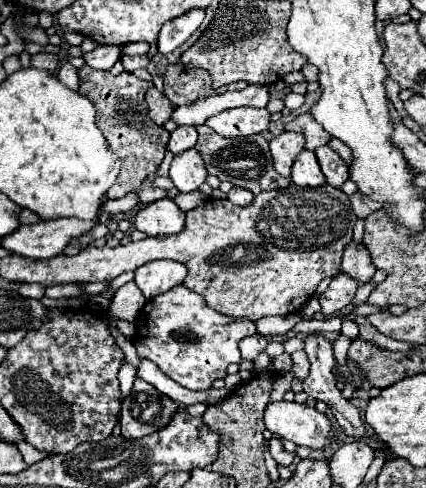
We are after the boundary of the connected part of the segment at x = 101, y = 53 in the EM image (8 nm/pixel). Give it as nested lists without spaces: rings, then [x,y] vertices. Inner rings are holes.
[[[99,45],[97,49],[83,53],[85,65],[93,69],[111,69],[119,57],[121,57],[121,47],[117,45]]]

